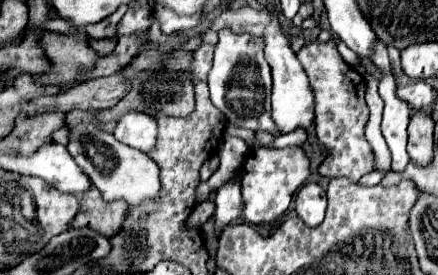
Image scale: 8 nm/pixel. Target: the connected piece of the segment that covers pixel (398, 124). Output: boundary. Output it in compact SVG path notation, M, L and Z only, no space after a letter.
M379 42L379 54L375 54L375 58L371 58L373 64L381 70L383 78L379 82L379 94L385 100L385 112L383 112L383 136L391 148L393 154L393 170L403 172L407 168L409 156L407 156L407 126L409 126L409 118L411 118L411 108L407 106L407 102L397 98L397 82L391 76L391 66L389 66L389 56L387 56L387 46L383 46L383 42Z

